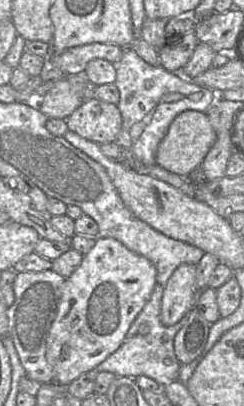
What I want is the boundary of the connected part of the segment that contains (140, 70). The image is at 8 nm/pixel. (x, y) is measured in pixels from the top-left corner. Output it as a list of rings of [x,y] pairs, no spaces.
[[[124,49],[120,60],[114,65],[117,73],[115,85],[120,94],[117,106],[122,117],[121,130],[115,142],[129,151],[137,161],[146,167],[156,164],[157,148],[166,135],[171,122],[178,114],[186,110],[206,112],[216,100],[215,97],[218,98],[217,92],[198,86],[181,73],[169,72],[161,65],[148,64],[133,49]]]

